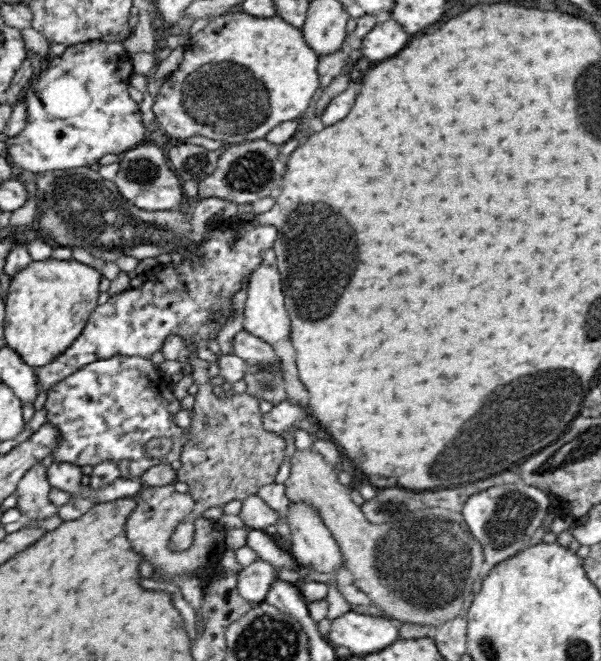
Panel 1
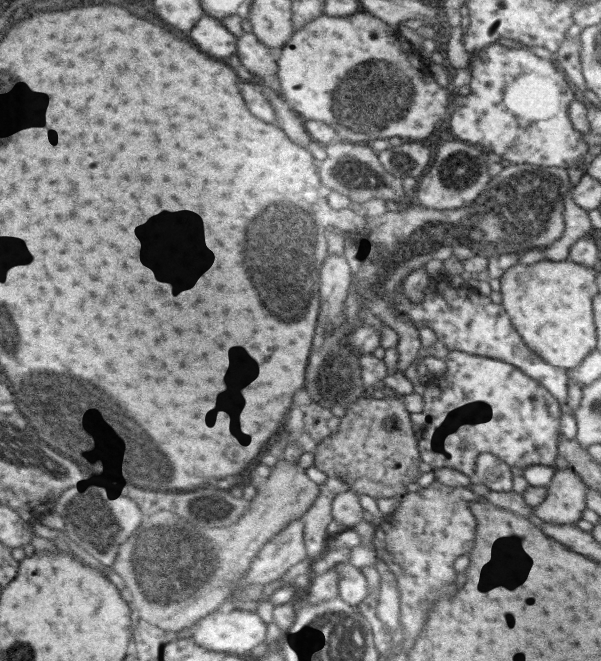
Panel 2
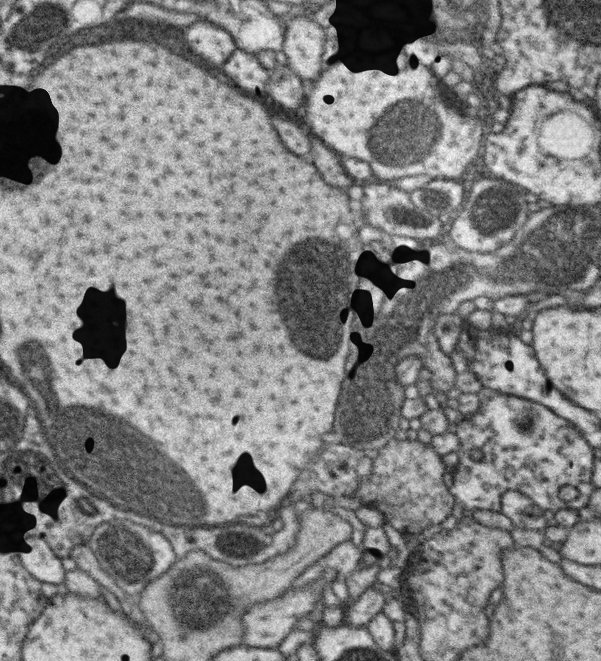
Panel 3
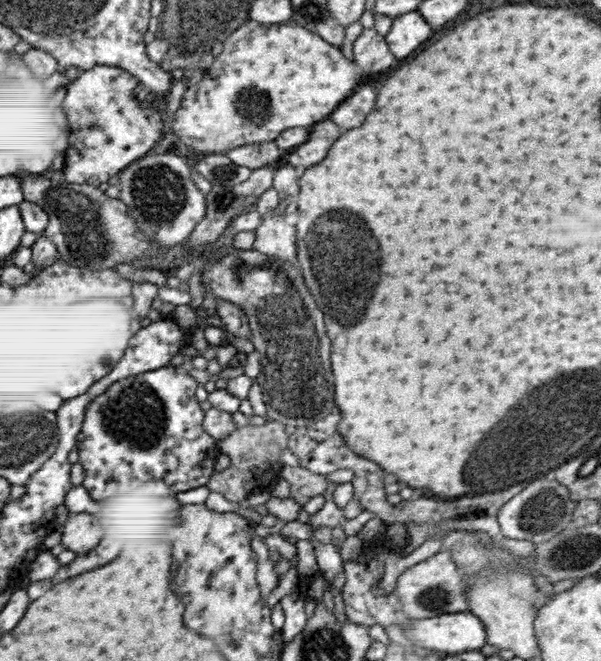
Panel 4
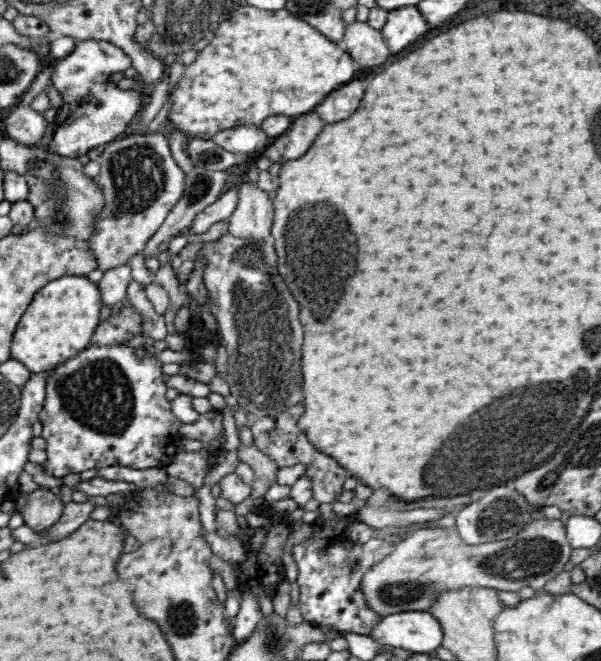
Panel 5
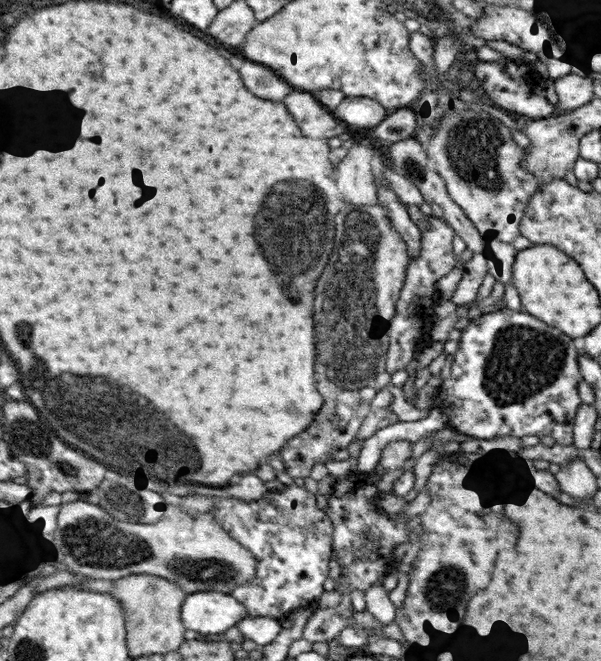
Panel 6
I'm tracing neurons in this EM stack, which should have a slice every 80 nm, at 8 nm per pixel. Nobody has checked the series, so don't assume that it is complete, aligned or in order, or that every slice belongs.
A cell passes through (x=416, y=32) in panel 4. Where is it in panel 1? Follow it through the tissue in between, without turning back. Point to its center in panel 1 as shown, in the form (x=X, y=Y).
(x=384, y=40)

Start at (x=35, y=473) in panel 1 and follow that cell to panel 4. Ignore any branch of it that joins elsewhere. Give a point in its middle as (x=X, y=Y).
(x=80, y=533)

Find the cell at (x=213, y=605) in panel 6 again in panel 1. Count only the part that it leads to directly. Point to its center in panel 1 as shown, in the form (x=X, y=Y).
(x=359, y=633)

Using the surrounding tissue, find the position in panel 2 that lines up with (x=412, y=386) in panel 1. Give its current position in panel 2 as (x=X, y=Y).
(x=188, y=386)

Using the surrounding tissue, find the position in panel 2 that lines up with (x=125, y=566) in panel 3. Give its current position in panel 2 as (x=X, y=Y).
(x=96, y=532)

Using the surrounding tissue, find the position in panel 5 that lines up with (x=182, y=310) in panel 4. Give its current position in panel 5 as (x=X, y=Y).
(x=155, y=291)

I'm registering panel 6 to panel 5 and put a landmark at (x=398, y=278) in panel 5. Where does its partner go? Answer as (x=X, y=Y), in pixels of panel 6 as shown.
(x=215, y=259)

